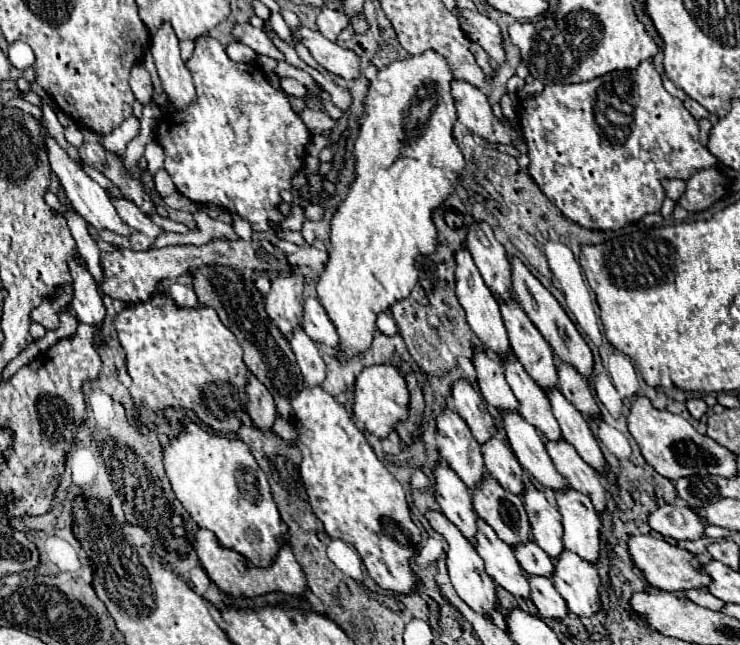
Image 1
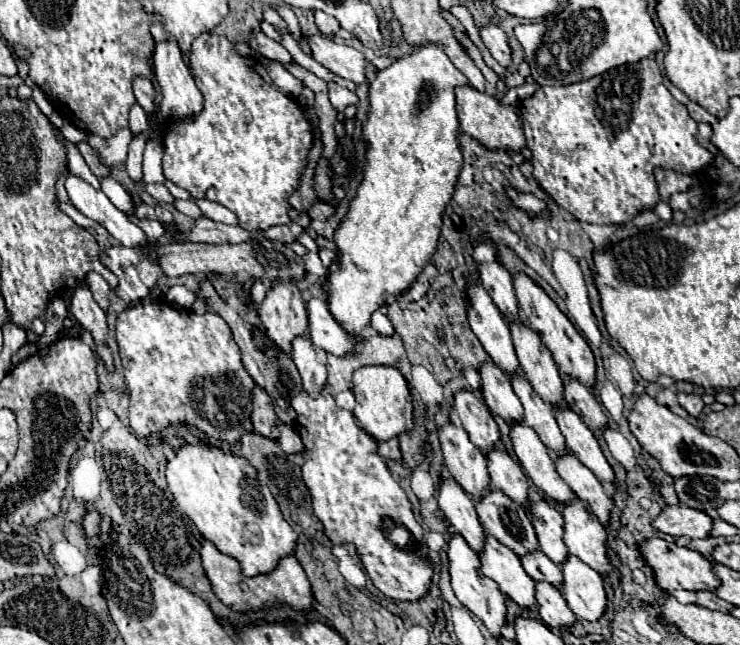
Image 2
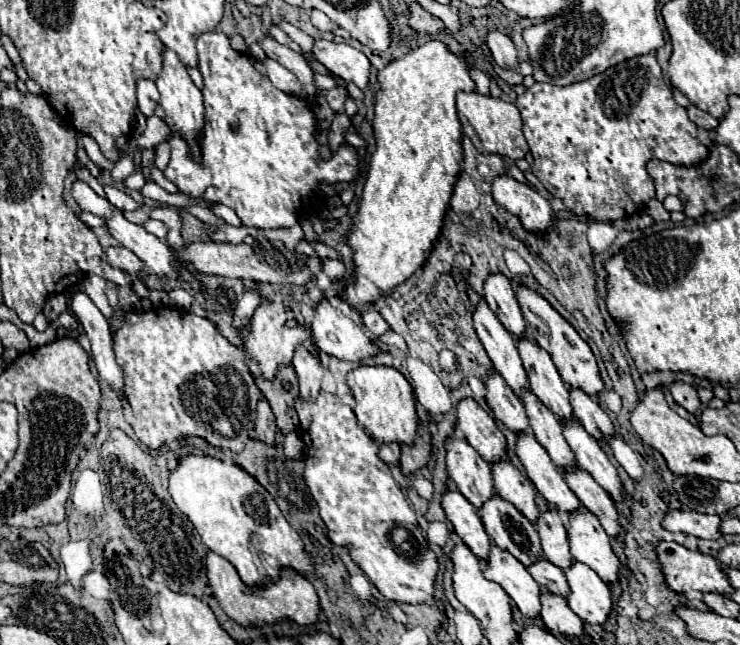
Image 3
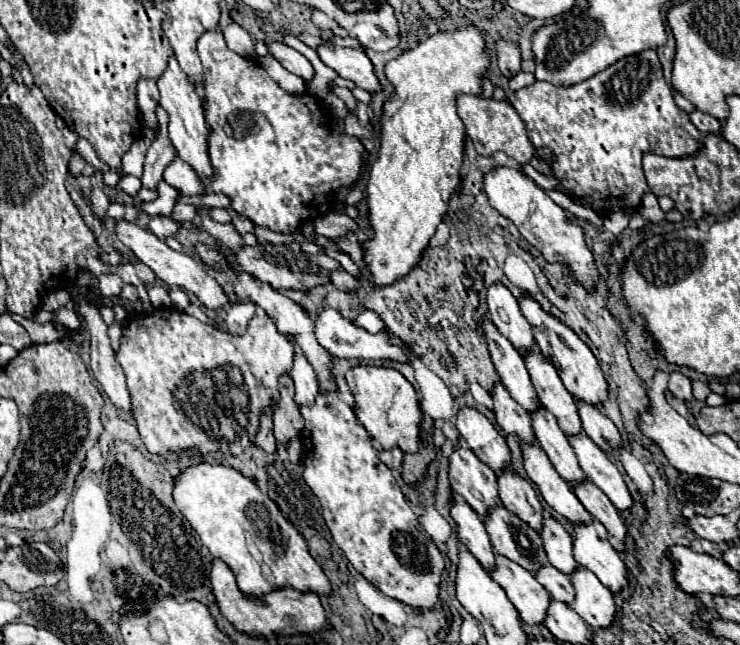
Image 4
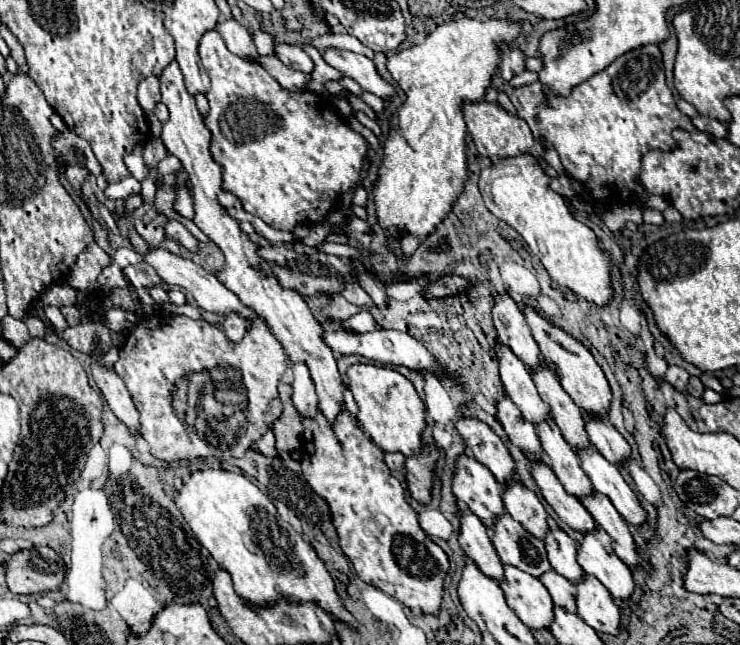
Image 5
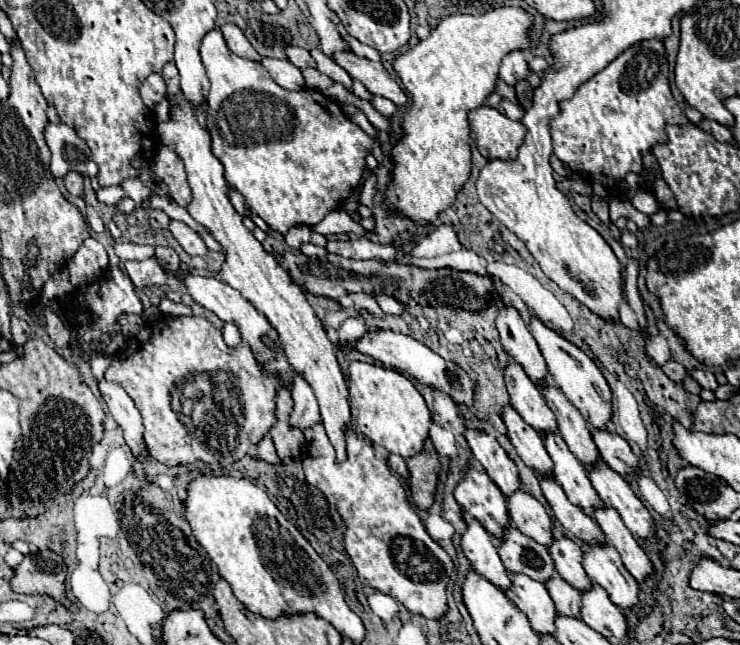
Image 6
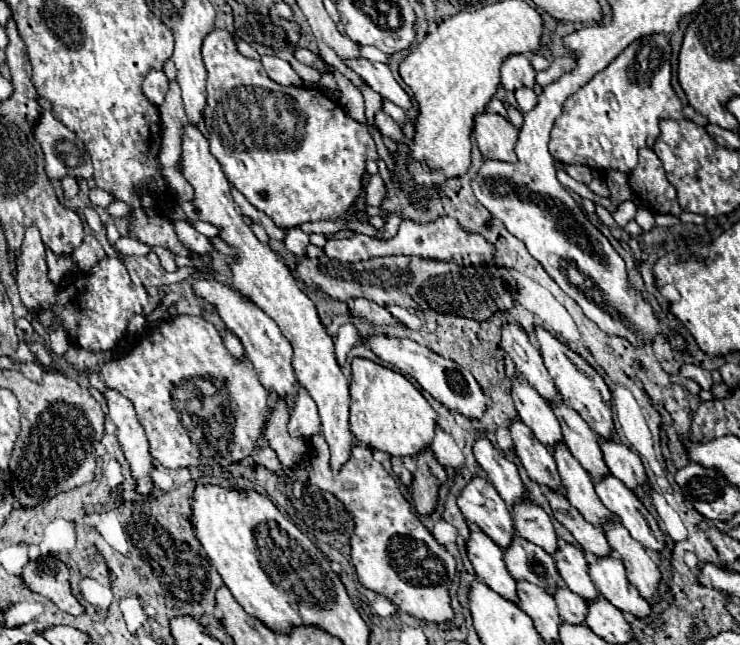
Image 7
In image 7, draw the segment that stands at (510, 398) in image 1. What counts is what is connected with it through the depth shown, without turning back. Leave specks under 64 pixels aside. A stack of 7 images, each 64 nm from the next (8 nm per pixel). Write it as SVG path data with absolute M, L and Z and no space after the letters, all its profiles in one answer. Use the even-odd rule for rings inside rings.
M512 420L510 434L514 440L514 450L530 478L552 490L562 490L556 462L548 448L536 440L532 430L522 420Z

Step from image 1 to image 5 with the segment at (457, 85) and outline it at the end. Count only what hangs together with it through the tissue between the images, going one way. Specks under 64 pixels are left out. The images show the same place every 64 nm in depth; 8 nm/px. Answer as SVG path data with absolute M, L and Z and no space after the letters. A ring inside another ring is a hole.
M462 102L462 112L464 112L464 120L466 120L466 126L468 126L468 132L476 144L476 150L482 154L482 156L520 156L520 154L530 154L530 156L536 156L536 158L544 158L558 174L562 174L562 164L560 164L560 158L558 158L558 152L554 148L546 148L542 146L540 142L536 142L532 138L532 132L528 128L528 124L524 120L520 120L518 116L512 116L508 114L500 104L496 102Z

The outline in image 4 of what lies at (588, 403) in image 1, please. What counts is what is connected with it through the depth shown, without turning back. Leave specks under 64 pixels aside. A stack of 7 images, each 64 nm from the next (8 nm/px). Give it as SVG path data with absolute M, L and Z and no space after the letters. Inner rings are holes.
M576 400L578 404L578 416L582 420L582 430L604 450L610 452L618 446L622 446L622 438L614 422L604 416L594 404L588 404L584 400Z

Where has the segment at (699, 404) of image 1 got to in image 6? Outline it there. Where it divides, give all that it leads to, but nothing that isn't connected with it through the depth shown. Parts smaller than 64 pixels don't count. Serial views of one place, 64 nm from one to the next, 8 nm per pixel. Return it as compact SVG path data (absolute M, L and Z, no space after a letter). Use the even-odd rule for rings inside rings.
M668 360L668 362L662 366L662 372L664 372L672 382L676 382L676 384L682 384L682 380L688 376L686 368L684 368L682 364L674 362L674 360Z

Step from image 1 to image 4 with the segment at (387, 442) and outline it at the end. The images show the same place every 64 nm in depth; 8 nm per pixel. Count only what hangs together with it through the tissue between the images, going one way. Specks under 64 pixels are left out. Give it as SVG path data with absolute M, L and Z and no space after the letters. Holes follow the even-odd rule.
M392 448L392 450L380 450L378 452L378 458L388 466L388 468L400 468L400 464L402 464L402 456L404 456L404 452L400 450L400 448Z

